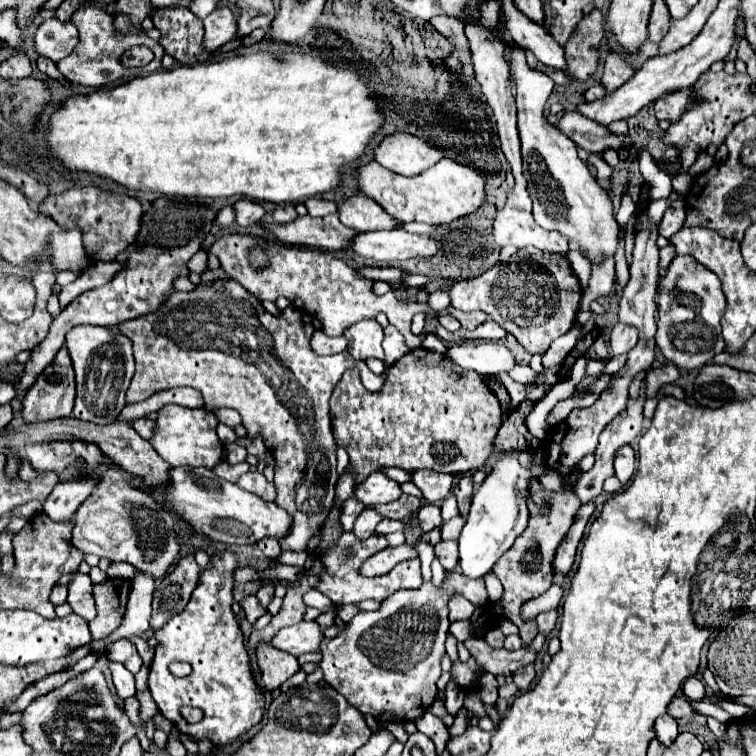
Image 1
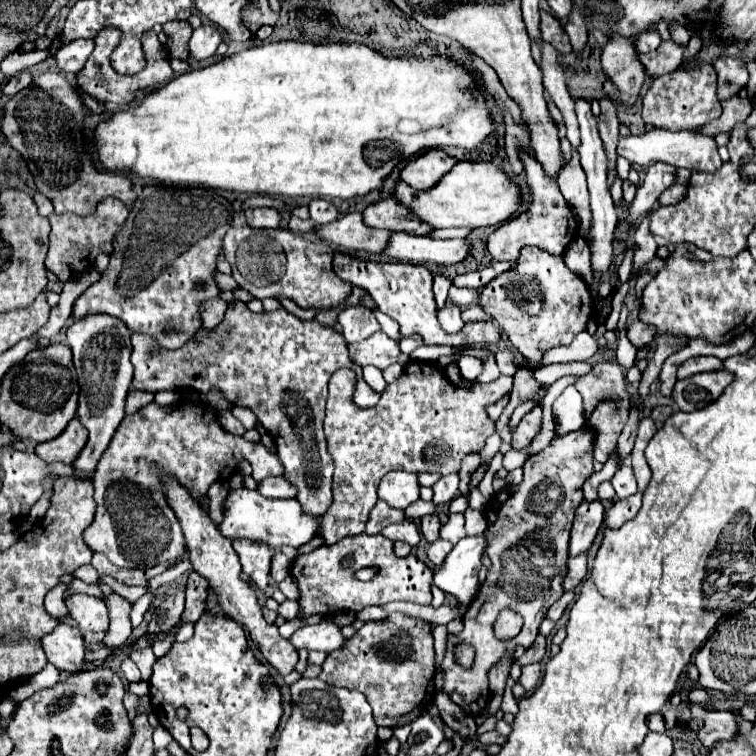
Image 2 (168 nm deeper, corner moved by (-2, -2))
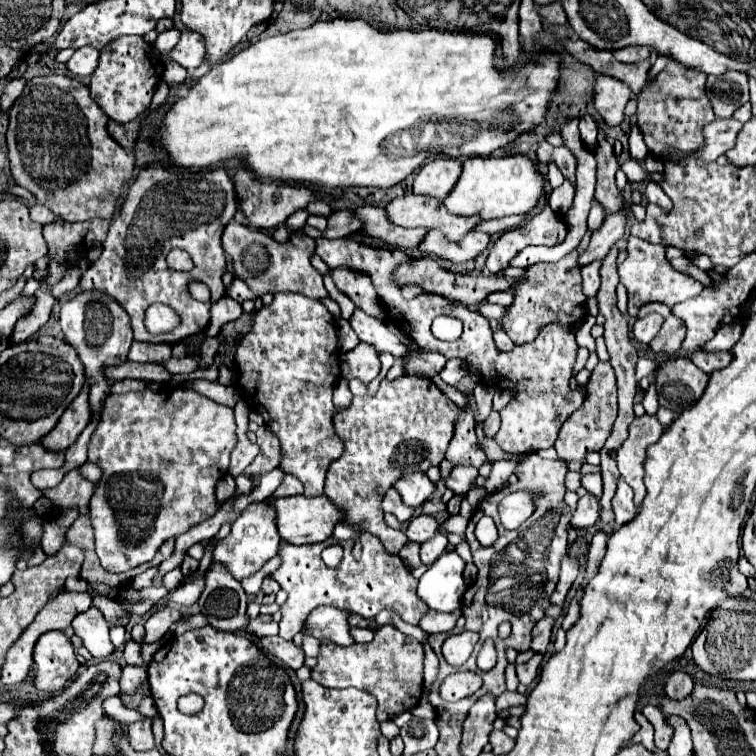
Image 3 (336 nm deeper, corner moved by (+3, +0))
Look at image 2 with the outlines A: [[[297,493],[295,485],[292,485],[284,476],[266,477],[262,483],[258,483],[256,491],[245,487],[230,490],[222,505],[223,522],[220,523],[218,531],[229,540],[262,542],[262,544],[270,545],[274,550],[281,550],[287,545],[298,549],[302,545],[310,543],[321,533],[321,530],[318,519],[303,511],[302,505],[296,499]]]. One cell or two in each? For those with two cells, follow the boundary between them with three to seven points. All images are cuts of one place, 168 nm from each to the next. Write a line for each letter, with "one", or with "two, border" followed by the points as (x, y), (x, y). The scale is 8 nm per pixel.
A: two, border (256, 491), (263, 496), (273, 498), (295, 498)

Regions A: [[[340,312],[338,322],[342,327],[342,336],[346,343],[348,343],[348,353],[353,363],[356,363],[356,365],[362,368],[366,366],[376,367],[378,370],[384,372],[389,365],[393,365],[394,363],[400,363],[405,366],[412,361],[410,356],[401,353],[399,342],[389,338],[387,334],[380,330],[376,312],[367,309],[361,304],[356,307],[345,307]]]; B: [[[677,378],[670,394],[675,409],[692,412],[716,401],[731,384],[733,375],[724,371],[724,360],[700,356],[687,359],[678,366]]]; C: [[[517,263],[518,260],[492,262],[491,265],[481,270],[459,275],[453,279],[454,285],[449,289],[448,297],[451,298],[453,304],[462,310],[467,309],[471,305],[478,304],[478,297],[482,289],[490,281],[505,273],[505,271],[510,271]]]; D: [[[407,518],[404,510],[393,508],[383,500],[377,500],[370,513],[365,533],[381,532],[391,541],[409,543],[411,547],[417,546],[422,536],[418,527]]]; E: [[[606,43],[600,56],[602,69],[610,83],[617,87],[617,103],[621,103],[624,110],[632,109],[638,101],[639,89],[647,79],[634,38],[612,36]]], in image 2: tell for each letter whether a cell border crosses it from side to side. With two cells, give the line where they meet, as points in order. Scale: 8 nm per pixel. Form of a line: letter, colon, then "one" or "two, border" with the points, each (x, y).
A: two, border (379, 330), (367, 338), (348, 344)
B: two, border (723, 370), (698, 372), (678, 379)
C: two, border (454, 285), (458, 287), (478, 286), (482, 288)
D: two, border (406, 520), (388, 523), (381, 531)
E: one

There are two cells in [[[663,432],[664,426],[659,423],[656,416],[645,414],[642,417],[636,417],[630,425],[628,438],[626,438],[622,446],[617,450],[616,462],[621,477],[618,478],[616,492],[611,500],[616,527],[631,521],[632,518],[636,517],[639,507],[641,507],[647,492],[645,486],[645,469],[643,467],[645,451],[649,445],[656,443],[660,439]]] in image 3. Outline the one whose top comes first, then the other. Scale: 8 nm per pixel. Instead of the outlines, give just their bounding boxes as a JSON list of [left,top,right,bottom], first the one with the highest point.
[[616,414,664,508],[611,478,639,527]]

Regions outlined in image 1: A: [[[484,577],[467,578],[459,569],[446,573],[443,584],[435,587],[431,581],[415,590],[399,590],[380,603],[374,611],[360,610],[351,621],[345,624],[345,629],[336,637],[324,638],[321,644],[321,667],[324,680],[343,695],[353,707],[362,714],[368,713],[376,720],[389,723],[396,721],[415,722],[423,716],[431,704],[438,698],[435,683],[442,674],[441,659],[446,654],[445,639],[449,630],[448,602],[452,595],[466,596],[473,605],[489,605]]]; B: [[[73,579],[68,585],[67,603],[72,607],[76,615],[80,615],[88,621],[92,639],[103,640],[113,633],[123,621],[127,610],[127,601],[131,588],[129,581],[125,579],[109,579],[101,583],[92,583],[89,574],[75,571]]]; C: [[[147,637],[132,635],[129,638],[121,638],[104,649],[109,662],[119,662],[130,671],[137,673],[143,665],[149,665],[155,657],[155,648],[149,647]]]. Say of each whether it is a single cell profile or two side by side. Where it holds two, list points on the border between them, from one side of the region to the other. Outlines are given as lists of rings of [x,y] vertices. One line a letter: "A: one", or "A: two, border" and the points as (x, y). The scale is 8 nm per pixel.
A: one
B: two, border (92, 583), (91, 591), (95, 602), (95, 616), (88, 621)
C: two, border (129, 638), (137, 651), (143, 663)

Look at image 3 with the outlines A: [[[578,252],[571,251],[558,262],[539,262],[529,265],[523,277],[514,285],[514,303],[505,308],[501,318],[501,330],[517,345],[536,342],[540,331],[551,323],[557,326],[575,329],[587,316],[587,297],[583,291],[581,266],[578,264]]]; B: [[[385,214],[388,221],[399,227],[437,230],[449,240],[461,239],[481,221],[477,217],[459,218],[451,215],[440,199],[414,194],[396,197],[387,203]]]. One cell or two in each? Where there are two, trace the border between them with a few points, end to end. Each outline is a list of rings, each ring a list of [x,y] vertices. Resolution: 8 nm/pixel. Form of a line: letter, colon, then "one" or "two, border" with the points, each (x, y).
A: one
B: one

